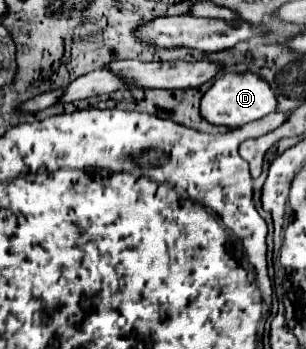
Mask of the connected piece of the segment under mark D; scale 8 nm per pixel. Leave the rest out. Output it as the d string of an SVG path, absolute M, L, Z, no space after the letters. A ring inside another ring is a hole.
M224 73L212 83L212 87L204 93L200 103L200 113L206 121L226 127L240 127L258 121L276 109L278 109L278 99L272 87L256 73Z

